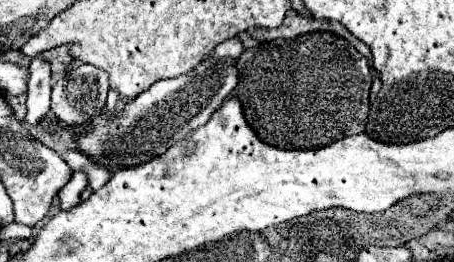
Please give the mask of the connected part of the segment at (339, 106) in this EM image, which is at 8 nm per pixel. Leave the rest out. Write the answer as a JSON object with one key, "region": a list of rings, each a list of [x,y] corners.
{"region":[[[331,33],[299,35],[285,43],[287,45],[257,45],[257,53],[253,53],[253,49],[245,49],[235,63],[239,83],[233,89],[233,97],[241,101],[245,119],[253,125],[257,137],[279,149],[315,149],[331,145],[347,135],[363,133],[373,79],[368,60],[357,53],[353,45]]]}

